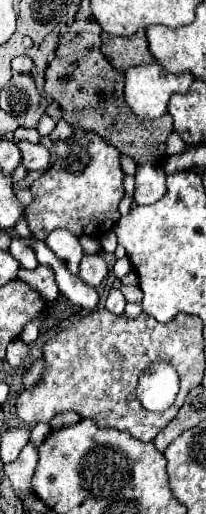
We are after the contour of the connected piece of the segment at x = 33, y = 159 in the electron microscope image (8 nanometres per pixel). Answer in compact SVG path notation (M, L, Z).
M20 142L22 164L28 172L46 172L50 168L50 152L42 144Z

